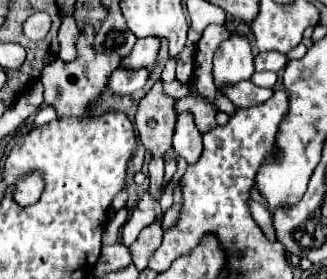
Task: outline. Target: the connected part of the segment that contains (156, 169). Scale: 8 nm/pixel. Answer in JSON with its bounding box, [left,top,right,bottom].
[136,80,176,190]

